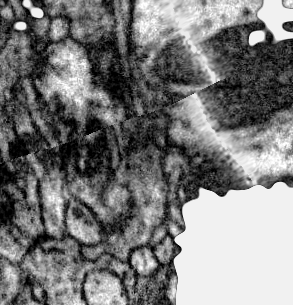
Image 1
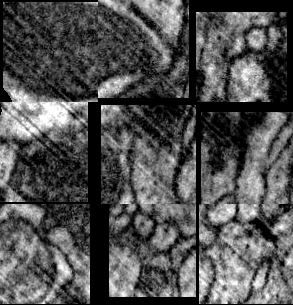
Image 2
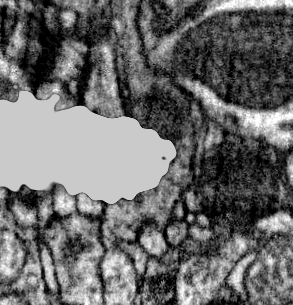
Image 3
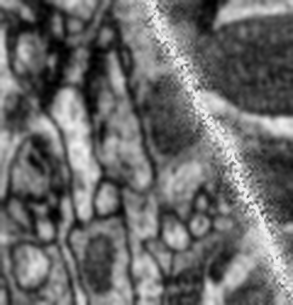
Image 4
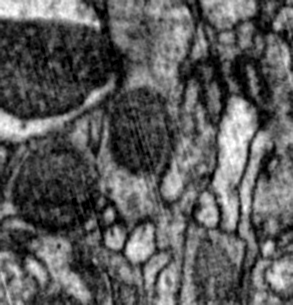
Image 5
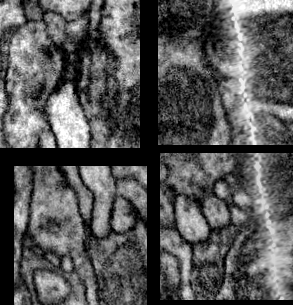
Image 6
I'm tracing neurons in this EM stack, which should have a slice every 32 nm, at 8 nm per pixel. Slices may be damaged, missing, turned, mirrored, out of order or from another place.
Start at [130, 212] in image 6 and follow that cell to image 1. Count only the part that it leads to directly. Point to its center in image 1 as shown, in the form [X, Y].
[80, 224]

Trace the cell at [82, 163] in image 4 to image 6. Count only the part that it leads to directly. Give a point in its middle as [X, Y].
[65, 118]

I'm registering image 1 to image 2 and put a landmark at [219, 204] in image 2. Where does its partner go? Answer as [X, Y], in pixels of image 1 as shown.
[81, 217]

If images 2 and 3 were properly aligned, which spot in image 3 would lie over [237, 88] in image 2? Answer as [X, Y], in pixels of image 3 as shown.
[78, 71]

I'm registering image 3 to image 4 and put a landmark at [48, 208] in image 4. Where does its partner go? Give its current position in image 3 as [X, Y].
[28, 197]

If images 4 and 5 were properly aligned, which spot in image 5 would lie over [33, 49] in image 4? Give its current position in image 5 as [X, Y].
[274, 61]

